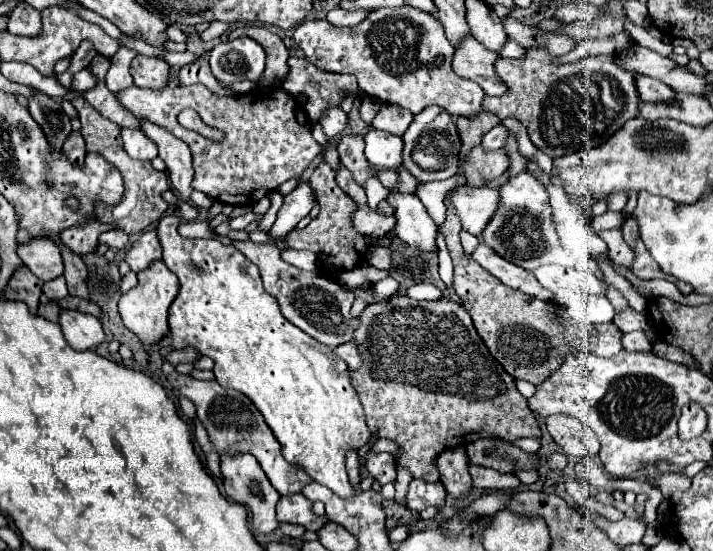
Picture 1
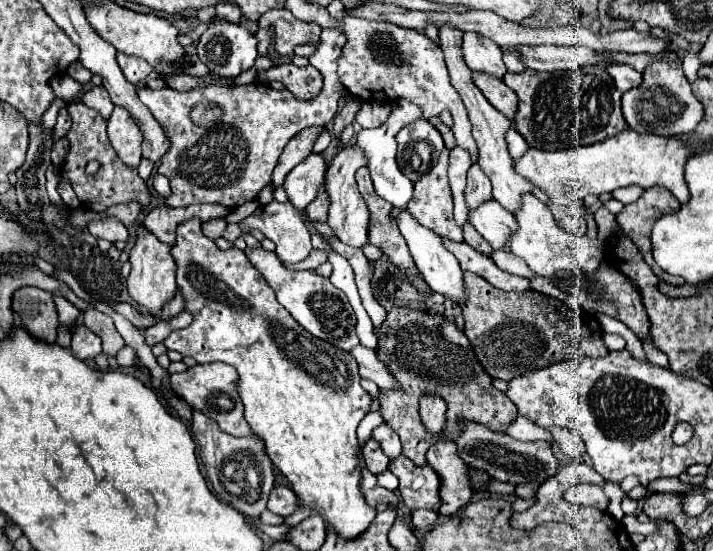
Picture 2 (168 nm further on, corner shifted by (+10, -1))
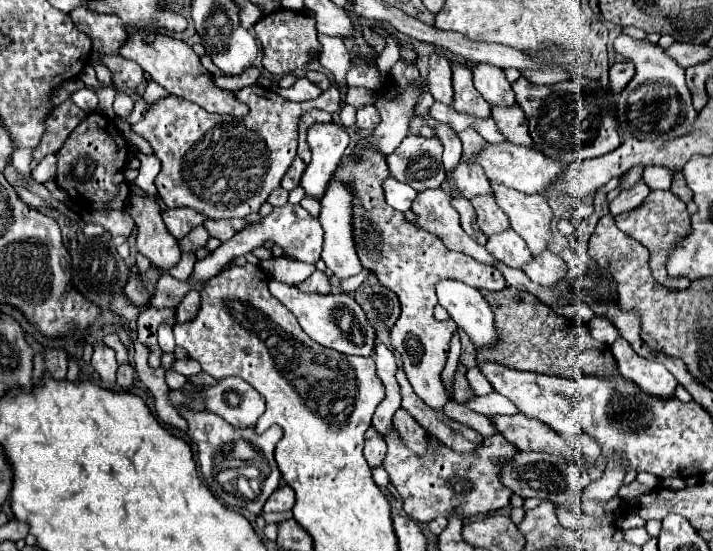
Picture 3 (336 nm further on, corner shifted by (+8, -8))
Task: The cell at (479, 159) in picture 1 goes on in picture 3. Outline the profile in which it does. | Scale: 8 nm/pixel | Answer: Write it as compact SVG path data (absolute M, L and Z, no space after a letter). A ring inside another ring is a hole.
M492 194L474 196L474 198L470 198L470 204L472 204L474 210L476 210L478 226L482 228L482 232L484 232L486 236L494 234L496 230L506 230L506 228L510 226L506 214L504 214L502 208L496 204L496 200L494 200Z

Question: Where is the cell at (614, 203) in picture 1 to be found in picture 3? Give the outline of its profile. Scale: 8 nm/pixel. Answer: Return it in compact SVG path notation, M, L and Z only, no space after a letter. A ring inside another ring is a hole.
M648 166L644 168L644 182L650 190L668 190L672 182L670 170L662 170L660 166Z

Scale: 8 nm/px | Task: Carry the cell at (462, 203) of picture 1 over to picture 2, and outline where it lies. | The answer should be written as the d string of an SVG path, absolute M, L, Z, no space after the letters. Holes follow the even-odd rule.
M496 201L484 203L476 211L470 211L468 221L494 249L508 247L512 233L518 229L514 215L504 211L504 207L500 207Z

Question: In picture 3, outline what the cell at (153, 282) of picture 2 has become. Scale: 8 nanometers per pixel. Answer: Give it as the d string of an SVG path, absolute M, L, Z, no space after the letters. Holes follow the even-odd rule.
M130 196L126 202L126 210L138 226L136 250L150 260L152 268L164 272L174 268L180 262L178 240L166 230L160 218L160 208L156 204L156 198Z

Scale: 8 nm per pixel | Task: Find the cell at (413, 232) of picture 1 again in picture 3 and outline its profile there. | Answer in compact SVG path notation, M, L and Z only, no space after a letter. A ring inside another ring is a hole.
M440 280L436 284L436 296L458 328L470 336L474 346L490 346L496 340L494 314L476 288L460 280Z

